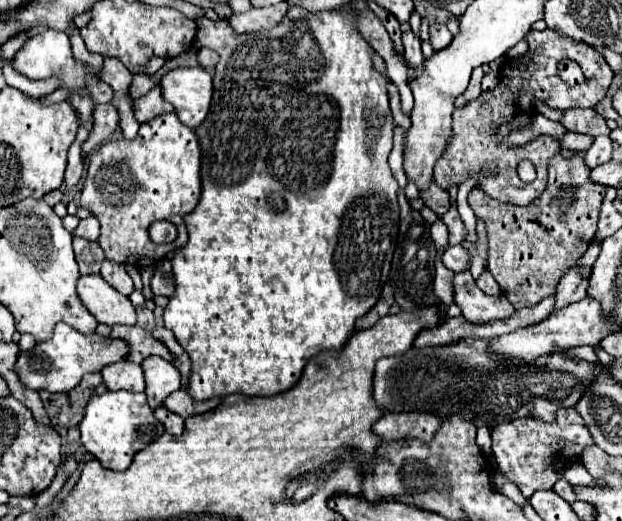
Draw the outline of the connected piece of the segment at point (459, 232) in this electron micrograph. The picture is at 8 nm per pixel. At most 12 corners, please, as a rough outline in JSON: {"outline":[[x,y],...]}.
{"outline":[[452,204],[440,217],[448,227],[448,243],[458,245],[468,231]]}

